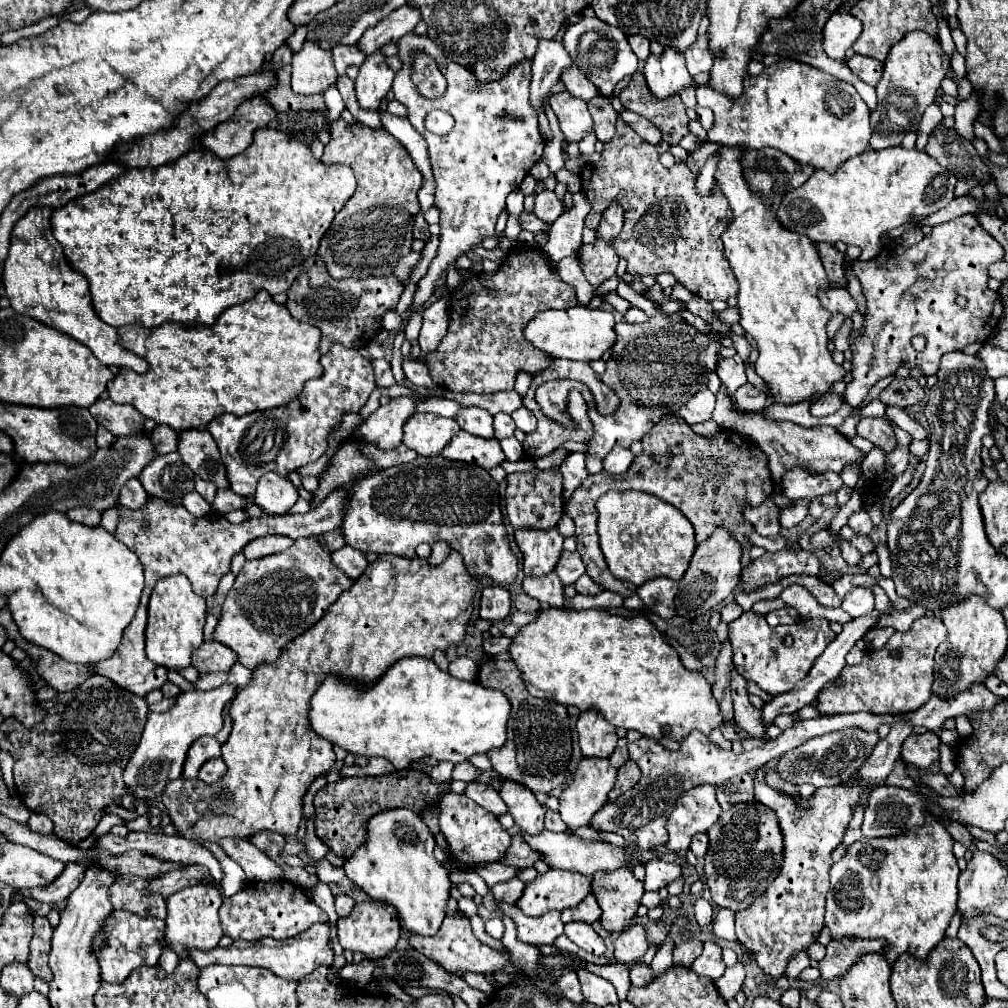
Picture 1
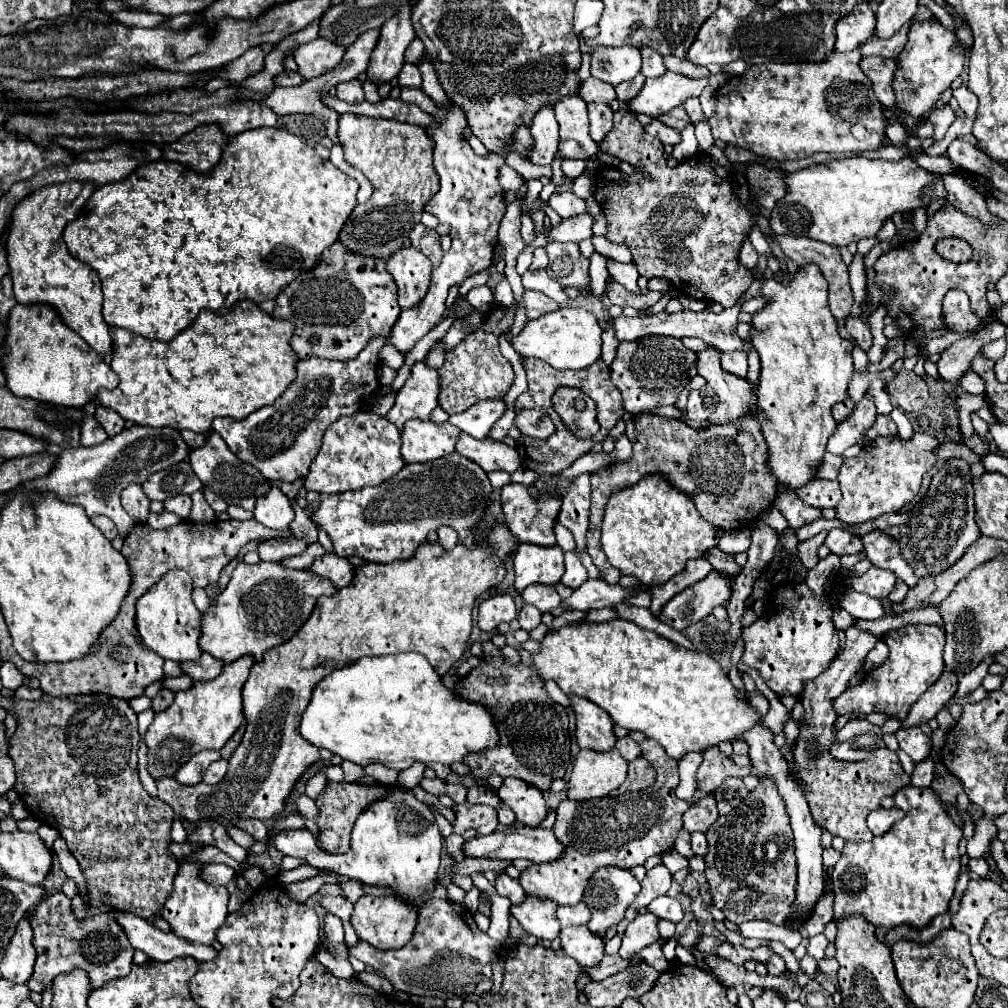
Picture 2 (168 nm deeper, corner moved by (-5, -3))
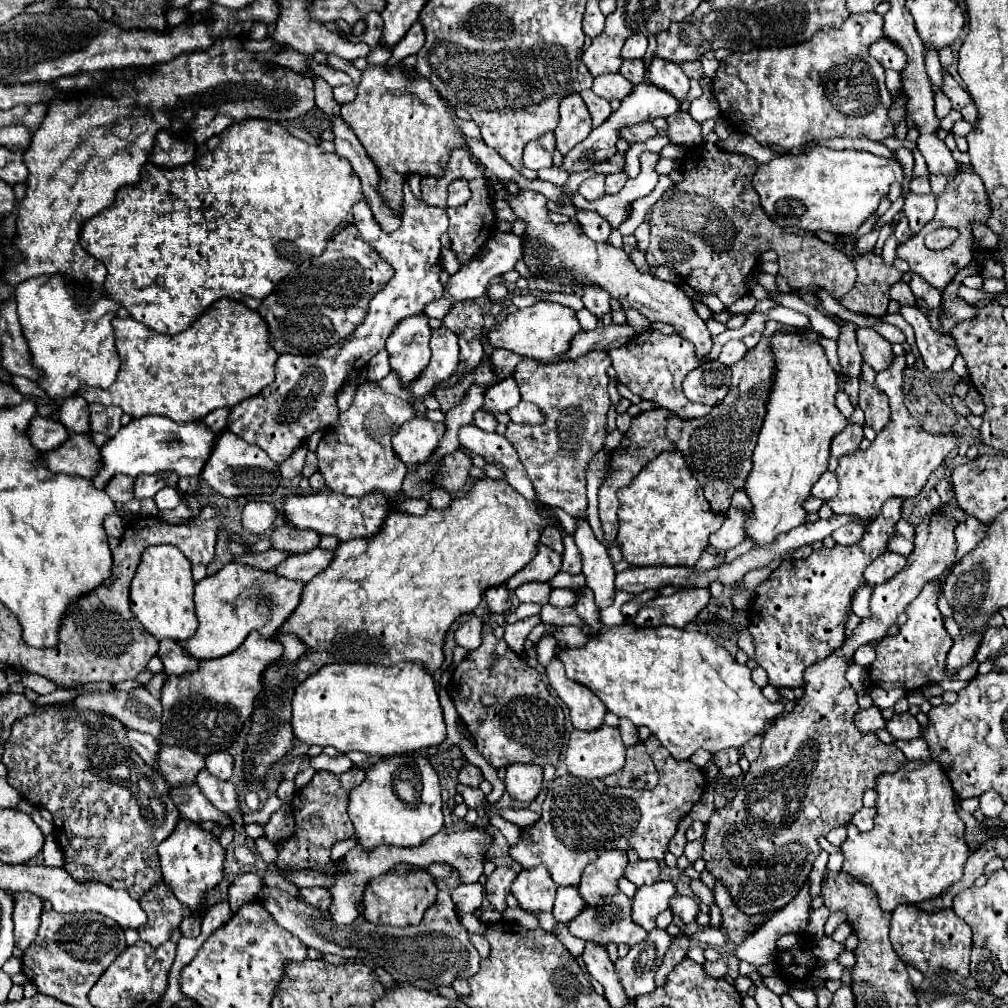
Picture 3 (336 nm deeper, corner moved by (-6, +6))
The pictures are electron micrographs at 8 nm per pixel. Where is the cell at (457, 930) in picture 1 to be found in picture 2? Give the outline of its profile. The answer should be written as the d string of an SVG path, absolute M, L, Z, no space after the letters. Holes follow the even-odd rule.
M430 898L420 906L414 936L404 948L382 952L370 948L366 942L358 942L350 954L372 970L384 974L396 990L448 1000L464 998L466 994L474 992L476 984L480 982L480 970L496 956L496 940L480 932L474 916L462 904Z

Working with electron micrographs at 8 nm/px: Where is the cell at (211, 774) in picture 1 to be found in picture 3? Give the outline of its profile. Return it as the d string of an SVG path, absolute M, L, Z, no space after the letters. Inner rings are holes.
M219 751L219 753L211 753L205 759L205 767L211 775L215 775L221 781L229 781L231 773L233 773L233 757L227 751Z

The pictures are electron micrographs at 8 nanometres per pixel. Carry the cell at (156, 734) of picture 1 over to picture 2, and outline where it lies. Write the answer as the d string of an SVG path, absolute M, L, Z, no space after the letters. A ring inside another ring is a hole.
M242 656L224 666L224 672L208 682L196 682L186 692L176 692L170 708L158 712L150 724L144 742L148 746L148 772L154 780L162 776L174 776L182 764L186 764L196 752L204 748L222 748L228 738L240 728L242 714L242 686L248 680L252 656Z

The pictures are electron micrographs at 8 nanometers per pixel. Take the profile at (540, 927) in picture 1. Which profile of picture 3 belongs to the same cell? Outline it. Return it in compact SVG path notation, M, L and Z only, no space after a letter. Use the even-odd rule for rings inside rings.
M539 865L533 869L523 869L511 885L511 893L517 897L519 905L529 911L551 911L555 901L557 885L551 879L547 867Z

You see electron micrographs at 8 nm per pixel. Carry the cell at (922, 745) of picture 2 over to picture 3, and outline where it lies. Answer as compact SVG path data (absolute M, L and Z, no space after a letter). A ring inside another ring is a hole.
M905 711L905 713L895 713L889 721L887 721L887 727L885 727L891 737L895 739L915 739L919 737L921 733L921 725L917 723L917 719Z

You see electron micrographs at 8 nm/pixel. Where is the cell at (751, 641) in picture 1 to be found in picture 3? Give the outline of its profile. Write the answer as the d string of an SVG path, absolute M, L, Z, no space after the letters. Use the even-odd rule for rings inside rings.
M889 499L883 505L883 511L879 517L865 527L865 535L859 543L855 545L835 545L833 549L821 547L819 551L813 551L811 557L803 561L785 561L779 569L775 569L767 581L759 583L755 587L755 601L753 609L749 611L751 623L749 623L749 633L753 635L755 643L755 661L761 665L767 675L769 683L773 687L803 687L803 673L807 667L813 663L825 659L827 655L835 653L845 643L845 623L849 615L853 613L851 609L851 599L855 597L855 591L865 585L863 571L867 565L871 565L879 553L887 551L887 541L895 533L895 523L901 519L901 505L903 499Z

